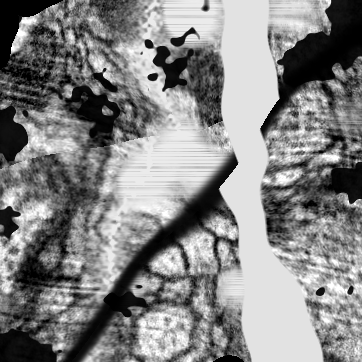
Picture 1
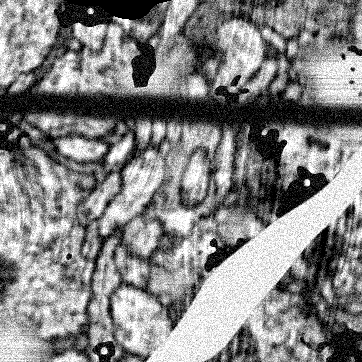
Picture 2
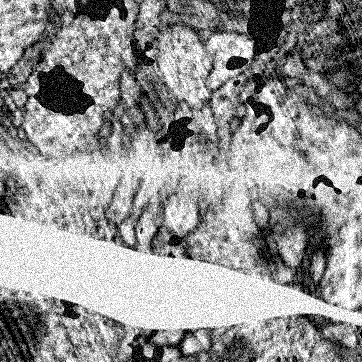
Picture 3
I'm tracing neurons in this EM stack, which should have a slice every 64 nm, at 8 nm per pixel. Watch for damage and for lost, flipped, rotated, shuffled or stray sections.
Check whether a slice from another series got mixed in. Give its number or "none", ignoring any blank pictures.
none

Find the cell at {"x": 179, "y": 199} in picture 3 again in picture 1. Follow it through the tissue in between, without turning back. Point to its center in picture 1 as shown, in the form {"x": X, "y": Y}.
{"x": 166, "y": 259}

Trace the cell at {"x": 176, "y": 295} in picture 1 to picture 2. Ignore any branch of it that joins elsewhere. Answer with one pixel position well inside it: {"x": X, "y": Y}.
{"x": 132, "y": 269}

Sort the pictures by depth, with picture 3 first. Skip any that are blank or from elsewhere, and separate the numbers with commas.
3, 2, 1

